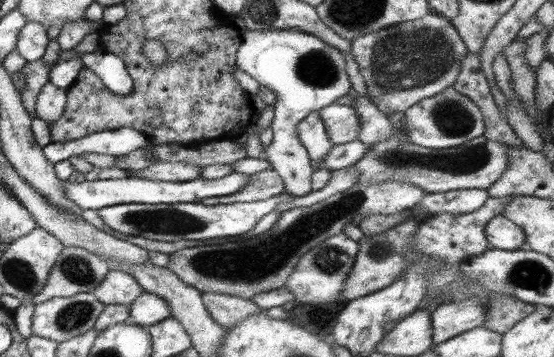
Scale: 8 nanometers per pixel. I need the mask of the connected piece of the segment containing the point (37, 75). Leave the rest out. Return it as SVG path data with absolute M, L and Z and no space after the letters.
M42 59L34 62L25 62L19 70L24 74L24 89L20 93L22 107L26 109L28 115L35 114L36 97L40 89L48 87L48 73L50 63L44 63Z

